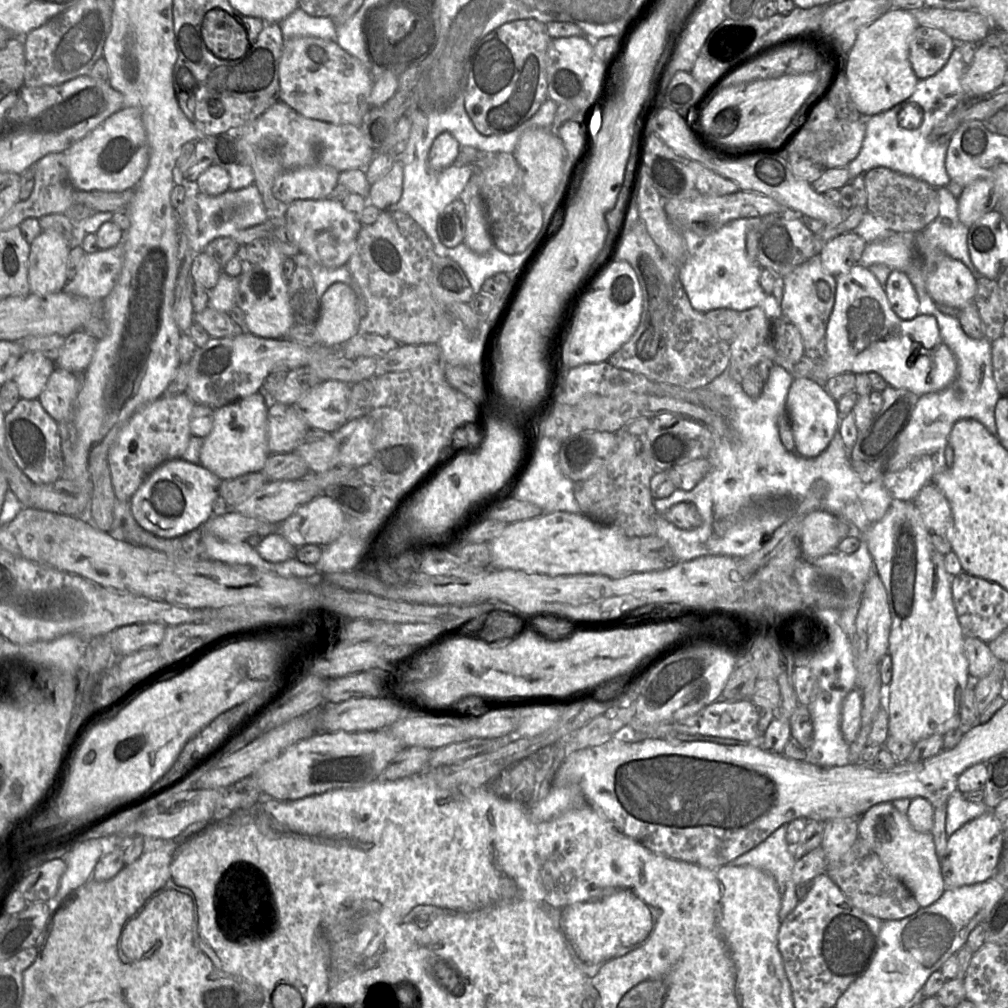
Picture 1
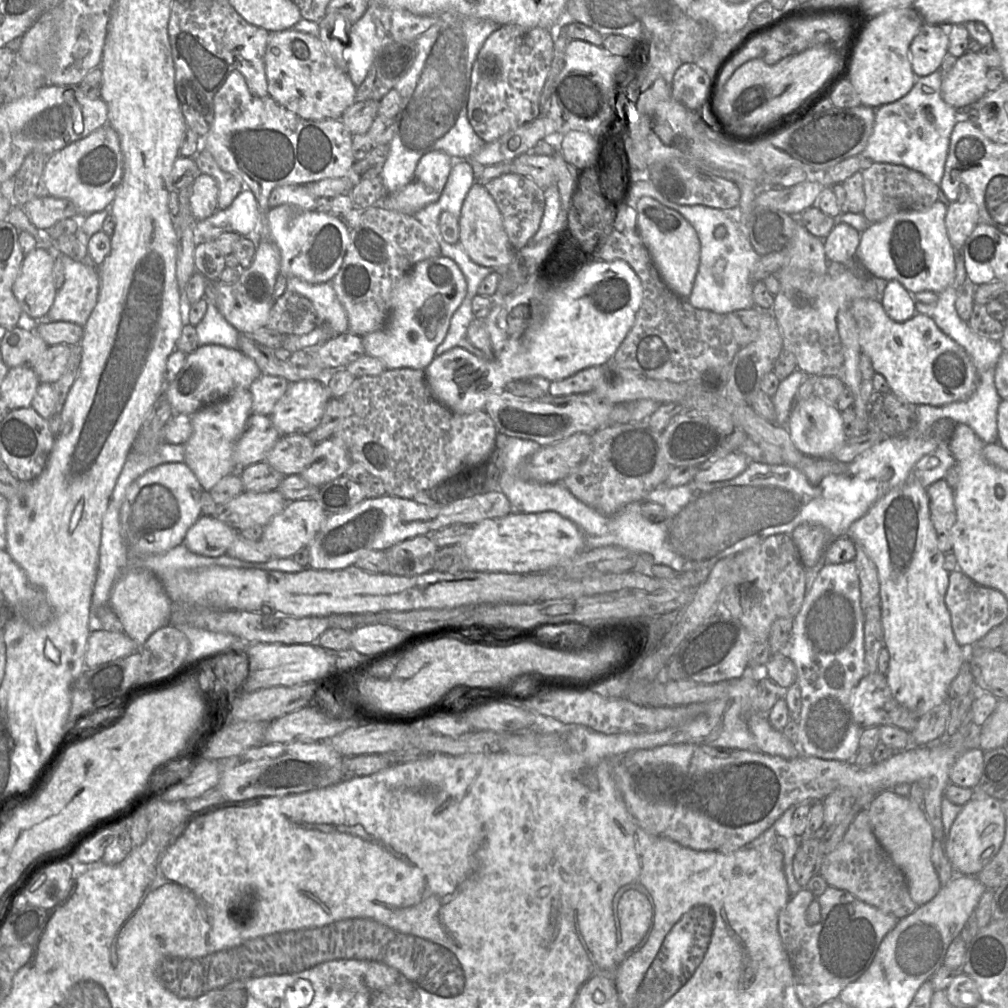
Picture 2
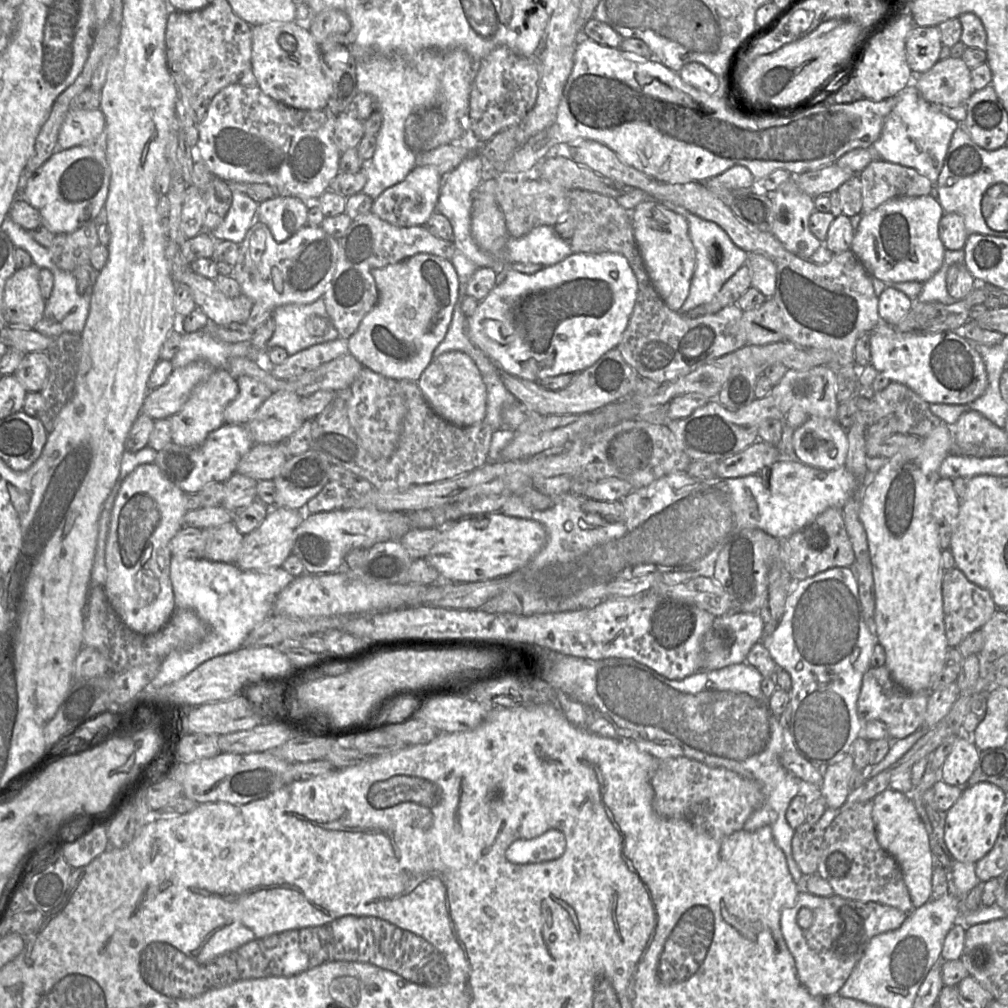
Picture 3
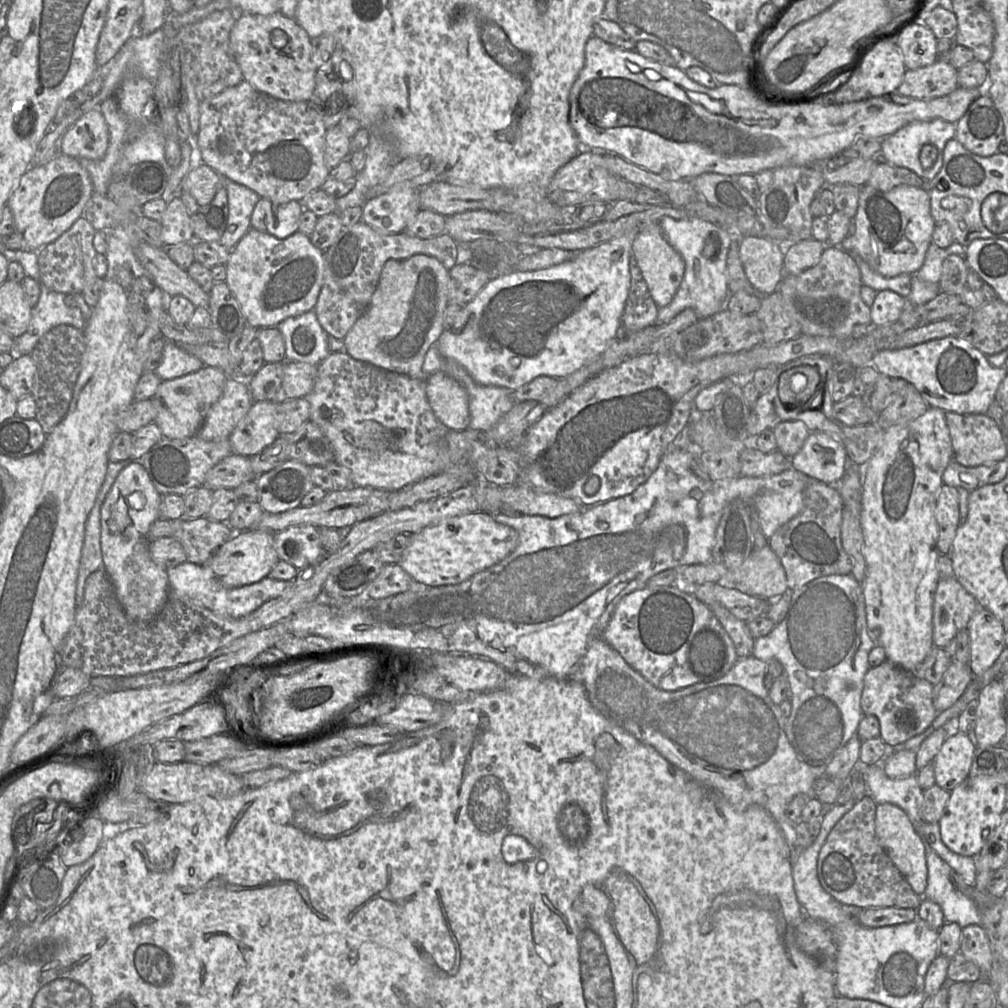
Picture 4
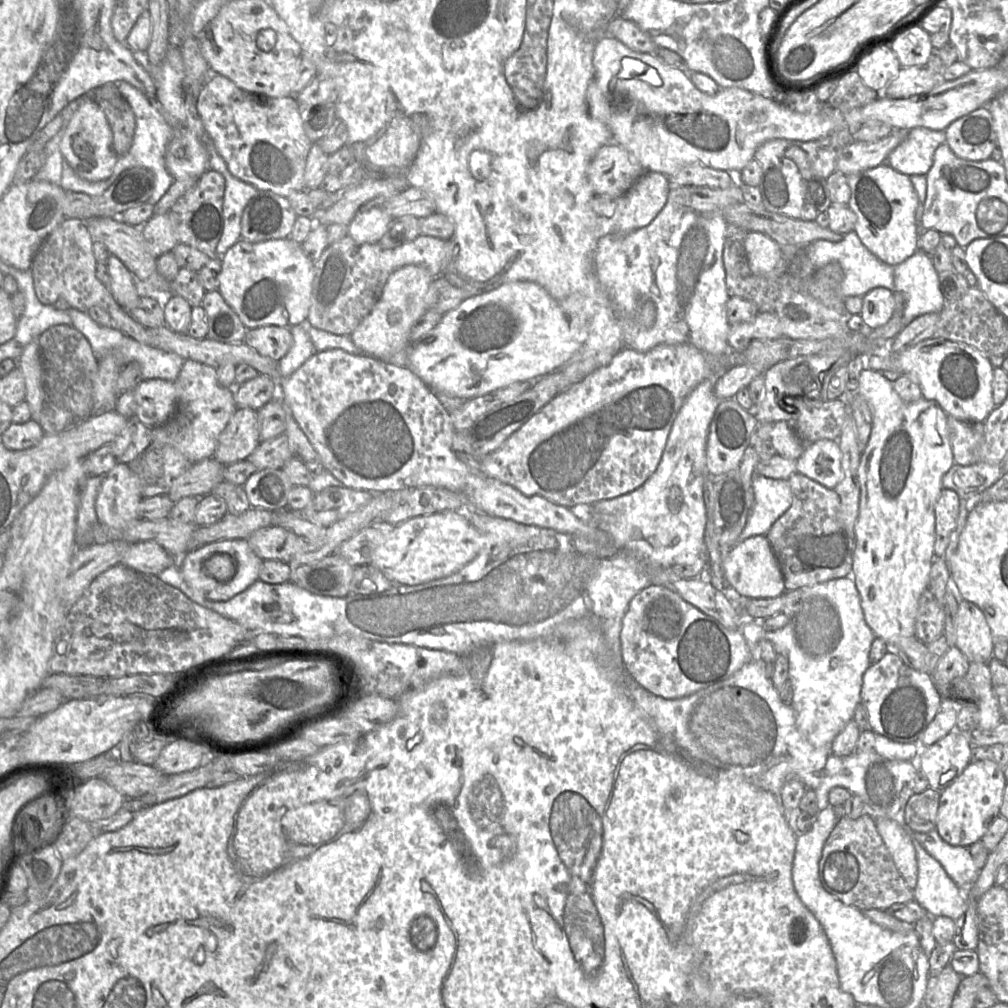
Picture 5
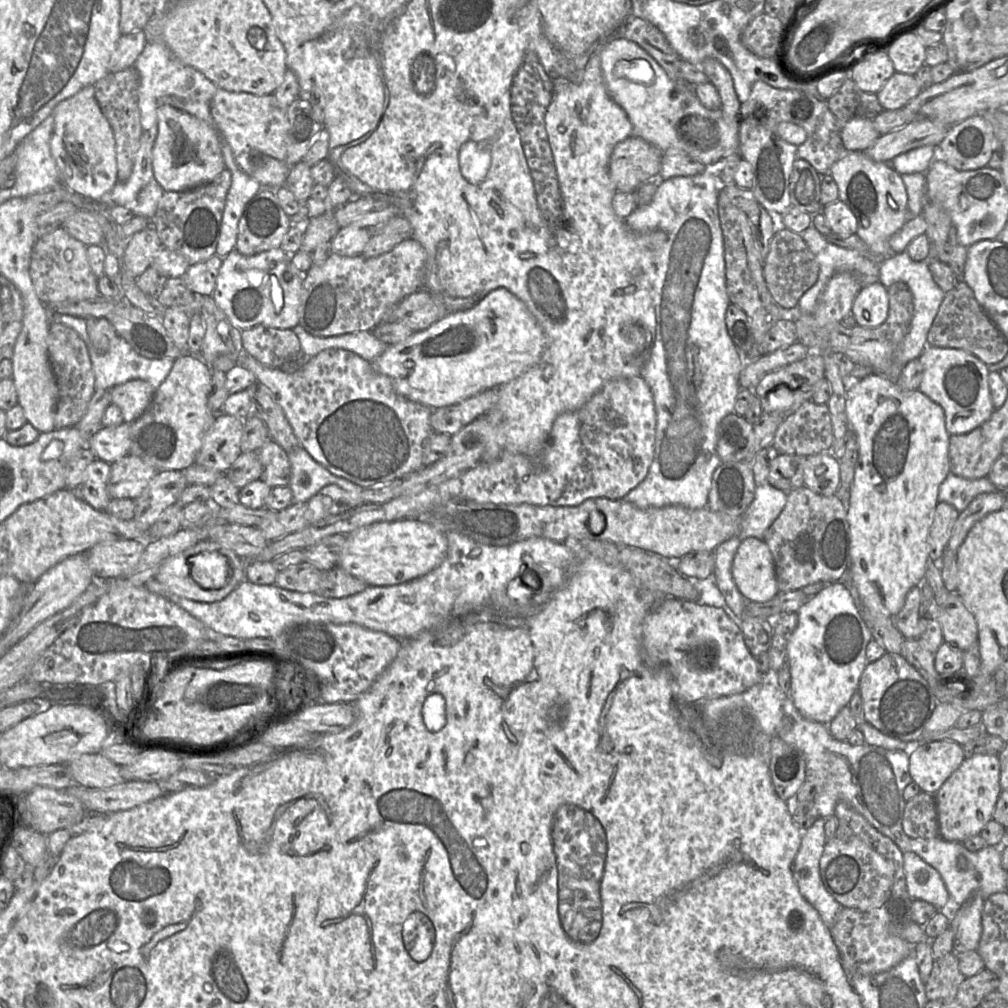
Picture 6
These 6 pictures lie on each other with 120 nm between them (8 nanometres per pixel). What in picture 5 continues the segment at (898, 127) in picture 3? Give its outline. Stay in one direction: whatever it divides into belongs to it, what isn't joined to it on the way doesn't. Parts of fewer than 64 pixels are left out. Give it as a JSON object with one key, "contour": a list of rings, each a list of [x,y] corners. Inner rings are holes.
{"contour":[[[925,127],[910,129],[905,139],[889,154],[887,163],[907,176],[926,176],[933,165],[936,149],[944,142],[944,130]]]}

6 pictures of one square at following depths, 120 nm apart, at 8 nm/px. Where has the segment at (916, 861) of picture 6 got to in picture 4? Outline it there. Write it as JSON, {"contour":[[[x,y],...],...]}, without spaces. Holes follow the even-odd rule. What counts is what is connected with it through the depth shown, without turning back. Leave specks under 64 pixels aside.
{"contour":[[[926,837],[921,840],[928,869],[927,887],[922,898],[940,906],[945,922],[957,923],[961,928],[980,925],[981,916],[976,904],[958,890],[951,880],[951,874],[955,871],[930,847]]]}

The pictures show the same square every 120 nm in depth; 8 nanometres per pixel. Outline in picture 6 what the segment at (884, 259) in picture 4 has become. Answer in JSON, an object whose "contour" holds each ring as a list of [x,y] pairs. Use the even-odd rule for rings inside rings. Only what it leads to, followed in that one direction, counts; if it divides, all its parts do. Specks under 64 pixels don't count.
{"contour":[[[847,151],[832,165],[829,174],[838,186],[839,200],[851,209],[857,219],[855,234],[880,258],[895,254],[889,246],[889,239],[908,219],[916,217],[908,210],[908,196],[901,175],[884,162],[876,162],[859,151]]]}

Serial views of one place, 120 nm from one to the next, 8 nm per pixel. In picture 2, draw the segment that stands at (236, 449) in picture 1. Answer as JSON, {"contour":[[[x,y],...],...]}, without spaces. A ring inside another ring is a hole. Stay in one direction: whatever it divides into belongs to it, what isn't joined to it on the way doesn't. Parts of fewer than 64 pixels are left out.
{"contour":[[[241,389],[189,415],[192,433],[184,444],[184,463],[193,471],[205,491],[209,491],[224,476],[239,471],[234,462],[234,448],[245,431],[248,418],[253,414],[252,402],[250,391]]]}

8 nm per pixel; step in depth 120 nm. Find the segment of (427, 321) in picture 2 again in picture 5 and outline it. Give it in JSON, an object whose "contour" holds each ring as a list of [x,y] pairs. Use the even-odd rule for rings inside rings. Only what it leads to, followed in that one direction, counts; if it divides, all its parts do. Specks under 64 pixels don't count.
{"contour":[[[418,265],[403,266],[390,275],[377,303],[350,335],[364,352],[362,355],[389,362],[396,353],[410,347],[411,328],[428,311],[426,296],[433,280],[432,274]]]}

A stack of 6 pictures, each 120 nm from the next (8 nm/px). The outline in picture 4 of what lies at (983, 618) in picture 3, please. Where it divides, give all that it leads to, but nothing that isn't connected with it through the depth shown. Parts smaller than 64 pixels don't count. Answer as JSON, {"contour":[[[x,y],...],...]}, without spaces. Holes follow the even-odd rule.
{"contour":[[[952,576],[940,579],[933,602],[933,643],[945,647],[956,635],[967,628],[972,616],[982,608],[977,600]]]}

